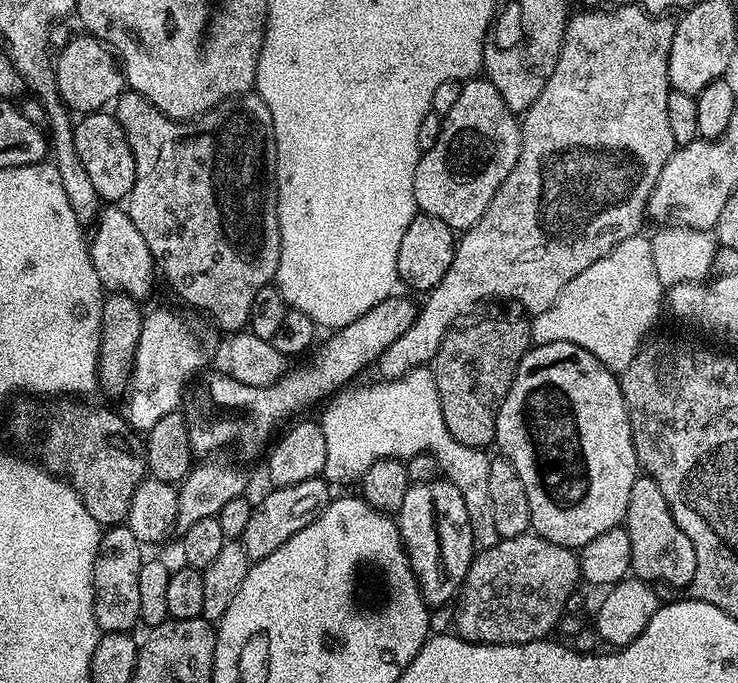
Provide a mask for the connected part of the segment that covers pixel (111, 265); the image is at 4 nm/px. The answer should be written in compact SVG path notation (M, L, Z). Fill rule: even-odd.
M120 206L105 207L95 221L95 228L96 234L90 238L90 251L94 270L98 270L100 287L109 293L144 302L152 292L152 283L158 280L158 269L152 262L150 246L146 246L142 234L138 234L134 222L130 222L127 211Z

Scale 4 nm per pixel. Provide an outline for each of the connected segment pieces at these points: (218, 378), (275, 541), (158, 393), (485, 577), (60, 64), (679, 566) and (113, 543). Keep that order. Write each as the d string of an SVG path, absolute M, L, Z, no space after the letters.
M400 294L389 296L382 303L366 310L366 314L357 320L349 322L345 328L335 329L329 335L332 337L320 349L317 347L311 353L313 356L309 364L304 364L293 372L292 369L285 371L280 379L268 386L246 386L217 370L212 372L213 376L201 375L195 381L196 389L193 392L191 389L188 408L186 404L186 419L192 426L196 426L199 420L208 423L209 432L204 436L204 444L208 448L224 443L236 448L240 456L256 456L260 451L263 453L277 435L276 424L287 425L301 415L299 412L303 408L308 408L319 400L327 401L333 394L339 393L336 391L343 384L350 383L367 364L375 365L380 355L394 342L398 342L398 338L402 338L410 326L414 326L417 311L417 305L403 300Z
M323 478L298 482L285 488L273 487L271 491L261 498L260 504L258 500L250 514L250 522L246 522L242 543L252 562L266 558L266 554L274 554L274 550L278 550L278 546L285 544L291 536L298 534L298 530L310 526L310 522L319 518L330 503L330 485Z
M152 312L144 316L142 334L136 347L134 387L127 397L126 416L133 429L150 429L154 422L158 422L158 418L166 418L166 414L181 407L186 396L184 383L188 379L191 381L201 371L199 368L203 366L204 360L213 359L213 329L208 328L203 328L198 321L191 320L188 316L179 316L176 312Z
M535 534L501 540L490 546L490 550L475 553L464 584L454 600L455 631L461 640L471 640L474 644L529 644L543 640L551 633L548 632L551 628L553 631L559 625L561 616L565 615L566 598L577 591L581 580L580 563L573 549L552 544Z
M91 34L83 35L73 35L72 39L59 49L60 57L55 57L54 60L56 89L60 92L61 100L76 114L107 109L126 88L124 73L113 49Z
M637 475L634 486L630 486L630 502L623 527L630 534L630 572L635 579L645 582L672 580L683 568L691 570L696 567L694 542L690 542L678 522L674 522L670 506L666 498L662 498L662 490L658 490L658 484L649 476Z
M126 524L109 527L102 535L92 571L92 589L95 592L96 625L101 633L128 632L139 623L138 573L144 561L142 546Z

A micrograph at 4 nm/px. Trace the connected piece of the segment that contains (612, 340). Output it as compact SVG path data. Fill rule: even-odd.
M637 234L626 238L626 242L618 242L610 254L598 258L594 266L586 266L578 278L570 278L558 298L554 298L550 310L542 310L531 317L532 339L536 344L574 342L590 350L590 354L594 354L594 358L598 358L598 362L605 364L611 372L619 374L626 370L626 366L630 366L640 345L651 333L648 331L660 316L660 303L664 296L666 300L665 285L658 278L658 270L654 270L651 239L647 235L644 237L644 234Z

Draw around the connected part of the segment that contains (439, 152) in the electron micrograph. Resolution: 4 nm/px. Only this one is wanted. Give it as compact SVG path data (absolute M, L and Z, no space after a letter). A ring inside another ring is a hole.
M487 78L465 80L458 102L442 116L438 142L422 153L414 174L416 207L425 216L442 218L453 230L467 230L486 214L498 186L514 170L520 153L520 120L502 102L502 94Z

